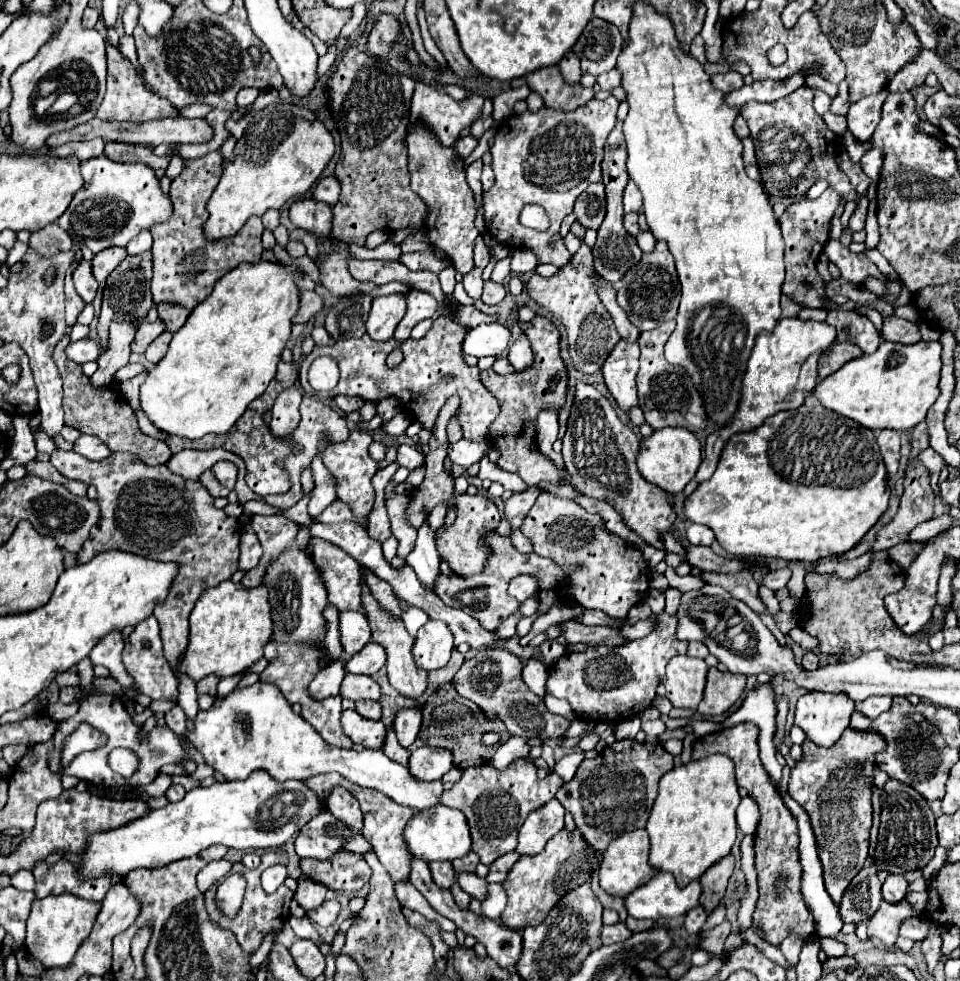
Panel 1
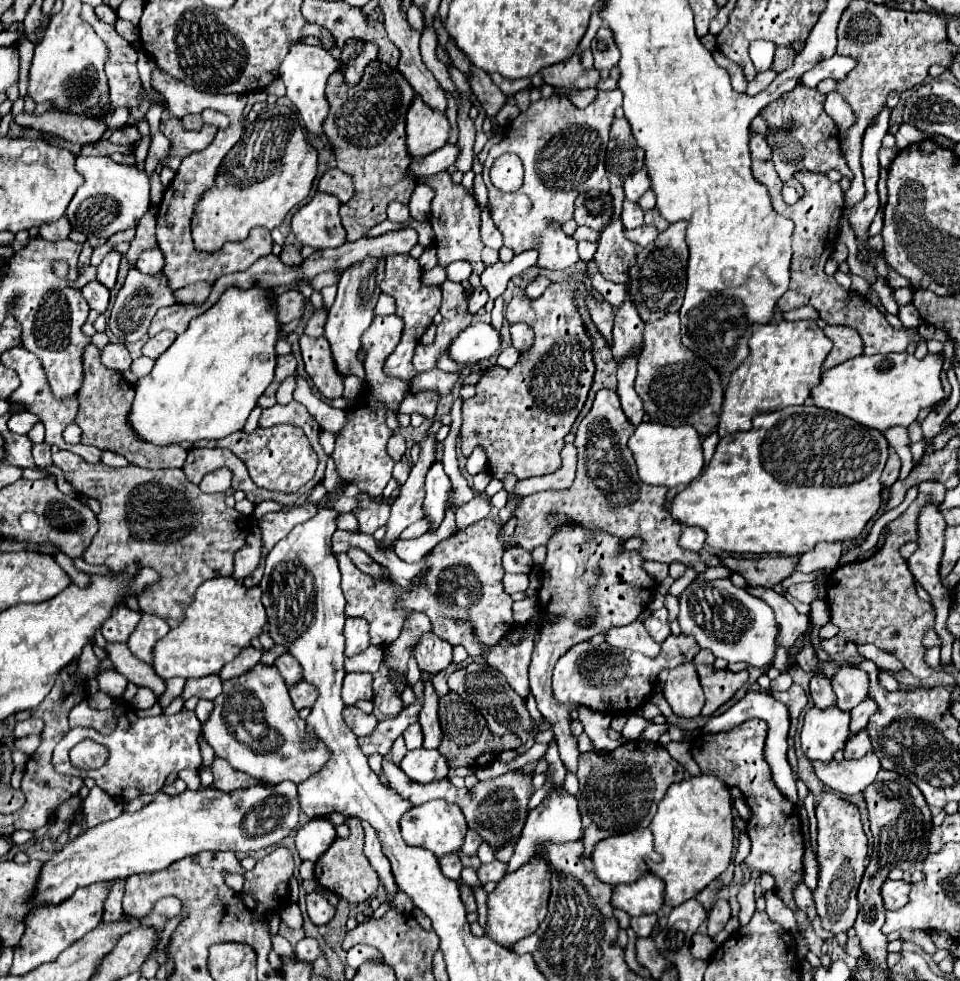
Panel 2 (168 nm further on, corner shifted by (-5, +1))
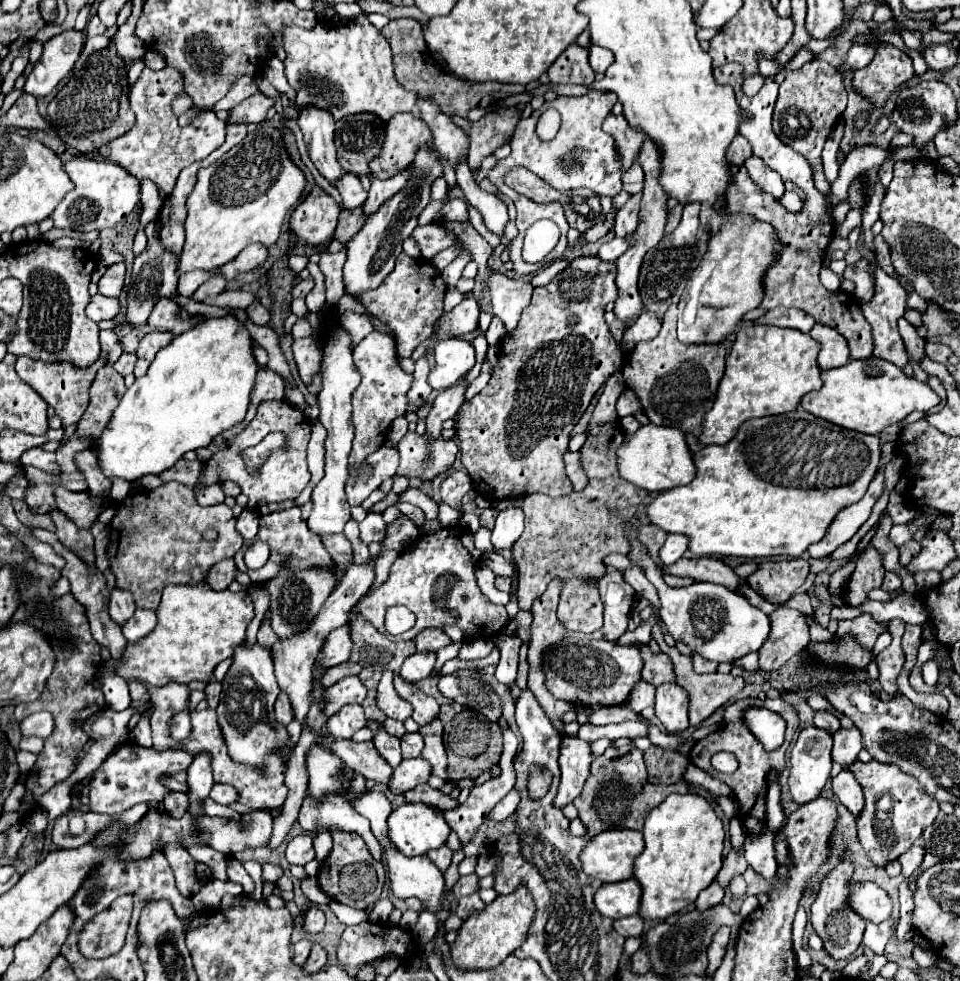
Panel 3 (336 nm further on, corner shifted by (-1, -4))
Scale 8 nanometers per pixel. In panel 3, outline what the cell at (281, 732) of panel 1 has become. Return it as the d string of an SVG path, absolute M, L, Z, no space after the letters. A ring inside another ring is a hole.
M246 642L238 644L232 654L232 666L228 668L222 680L222 698L216 708L218 724L224 732L226 746L234 762L252 764L254 768L262 768L264 752L282 750L286 742L290 740L286 726L276 726L274 722L274 702L278 694L280 694L280 688L274 676L272 648L266 648L258 642L254 646L246 646ZM258 692L262 694L260 718L258 718Z

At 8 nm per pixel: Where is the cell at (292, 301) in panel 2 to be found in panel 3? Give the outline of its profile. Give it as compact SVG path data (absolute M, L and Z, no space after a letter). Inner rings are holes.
M258 302L250 304L250 306L246 308L246 314L248 314L248 318L250 318L254 324L258 324L258 326L268 324L268 320L270 320L270 310L264 308L264 306L258 304Z

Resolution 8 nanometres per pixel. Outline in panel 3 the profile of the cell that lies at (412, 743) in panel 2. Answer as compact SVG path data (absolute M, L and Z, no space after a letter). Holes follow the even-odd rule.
M418 732L402 736L402 758L418 758L424 748L424 740Z

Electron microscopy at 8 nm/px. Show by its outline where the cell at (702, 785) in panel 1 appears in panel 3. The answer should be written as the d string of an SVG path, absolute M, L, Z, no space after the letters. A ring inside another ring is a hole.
M670 794L652 810L644 824L646 848L634 858L634 878L642 888L638 916L642 920L666 920L688 908L710 886L722 868L724 824L714 808L696 794Z

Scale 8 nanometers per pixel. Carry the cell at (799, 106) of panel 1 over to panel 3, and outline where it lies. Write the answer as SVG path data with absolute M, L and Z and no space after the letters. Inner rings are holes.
M814 58L800 70L788 72L786 80L780 84L780 94L774 108L774 132L778 134L778 138L782 138L782 142L786 142L792 150L802 154L810 162L814 172L814 186L822 190L822 194L830 192L830 182L826 180L822 168L822 148L844 108L846 90L842 74L824 60Z

